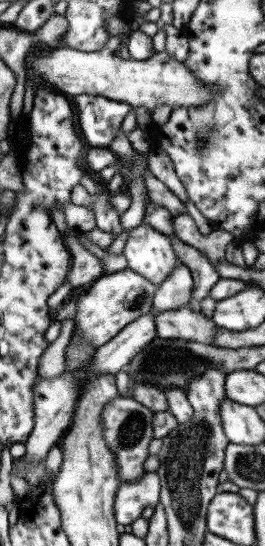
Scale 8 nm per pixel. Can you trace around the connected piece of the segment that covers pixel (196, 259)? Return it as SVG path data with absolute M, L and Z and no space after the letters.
M168 236L168 241L170 241L175 256L182 260L192 276L192 294L190 294L188 306L192 311L199 311L200 300L209 293L220 276L199 250L184 244L176 236L174 238Z

